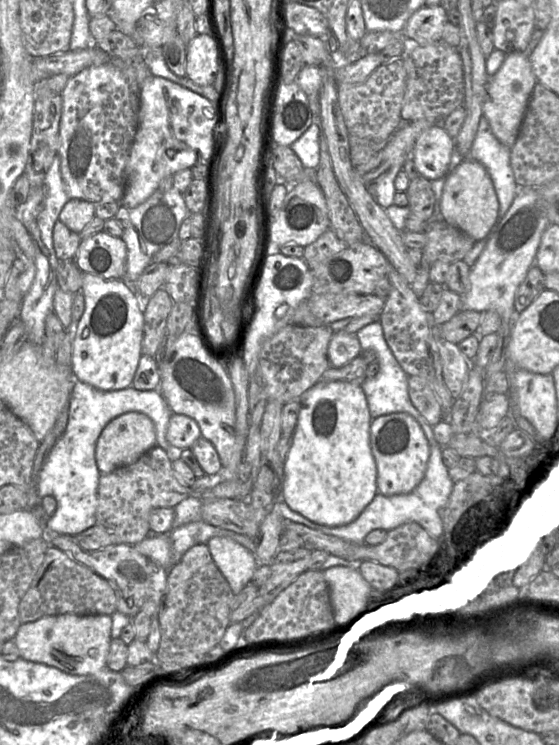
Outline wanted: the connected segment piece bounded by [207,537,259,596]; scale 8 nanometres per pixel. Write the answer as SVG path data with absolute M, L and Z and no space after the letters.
M213 537L207 546L233 594L238 595L251 582L259 566L255 555L228 537Z

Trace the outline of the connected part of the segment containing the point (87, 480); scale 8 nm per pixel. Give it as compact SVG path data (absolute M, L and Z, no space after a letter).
M75 380L66 430L50 450L36 480L39 497L50 495L57 501L57 510L48 518L44 527L50 534L76 536L97 523L98 486L102 474L96 462L96 444L105 426L127 412L140 412L148 416L155 426L157 445L172 455L173 459L178 458L178 451L166 439L172 412L159 388L137 390L130 386L122 390L102 391Z

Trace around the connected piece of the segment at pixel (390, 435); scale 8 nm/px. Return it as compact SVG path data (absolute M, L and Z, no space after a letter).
M392 413L372 420L370 446L377 466L377 489L383 496L412 492L422 481L430 456L428 440L417 420L407 413Z

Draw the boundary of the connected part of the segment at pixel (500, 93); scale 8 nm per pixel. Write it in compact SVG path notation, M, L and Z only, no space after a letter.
M525 52L506 54L499 70L489 79L483 116L487 119L494 136L507 148L512 149L517 140L536 83L529 55Z

